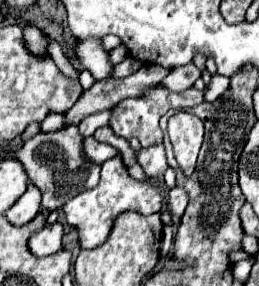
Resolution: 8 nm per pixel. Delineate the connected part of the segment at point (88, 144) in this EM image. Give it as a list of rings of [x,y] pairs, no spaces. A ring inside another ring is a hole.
[[[85,137],[85,139],[83,139],[83,149],[85,149],[85,151],[83,151],[85,159],[89,159],[89,161],[93,161],[93,163],[97,163],[97,165],[101,165],[105,159],[115,157],[115,153],[117,153],[115,147],[105,145],[105,143],[99,143],[99,141],[95,141],[93,137]]]

